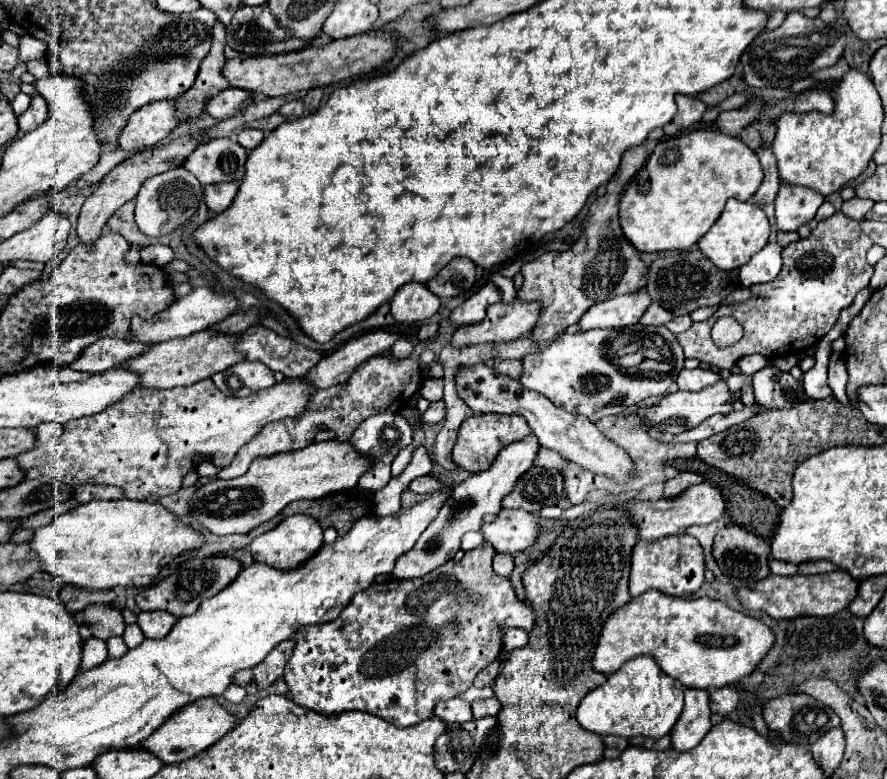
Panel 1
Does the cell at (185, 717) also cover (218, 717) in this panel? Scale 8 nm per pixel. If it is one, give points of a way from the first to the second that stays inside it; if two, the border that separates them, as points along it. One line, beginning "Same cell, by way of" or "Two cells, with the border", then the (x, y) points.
Same cell, by way of (213, 726)

